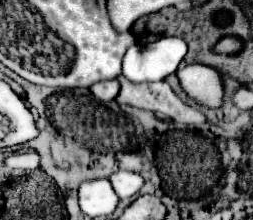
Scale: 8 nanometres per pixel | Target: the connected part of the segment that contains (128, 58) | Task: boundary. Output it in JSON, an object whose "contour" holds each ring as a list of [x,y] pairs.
{"contour":[[[161,37],[151,43],[137,43],[123,57],[123,75],[133,83],[163,81],[177,71],[177,65],[187,53],[187,43],[181,37]]]}

